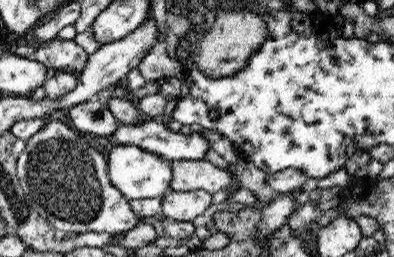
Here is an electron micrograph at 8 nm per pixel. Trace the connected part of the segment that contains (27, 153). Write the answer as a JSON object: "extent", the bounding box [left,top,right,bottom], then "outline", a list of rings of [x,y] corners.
{"extent":[17,120,144,233],"outline":[[[60,120],[45,123],[36,134],[25,141],[25,150],[19,155],[17,161],[17,176],[26,197],[30,199],[29,204],[61,233],[126,233],[139,223],[144,223],[142,218],[133,214],[129,200],[112,185],[108,175],[106,153],[91,147],[84,141],[82,135]]]}

